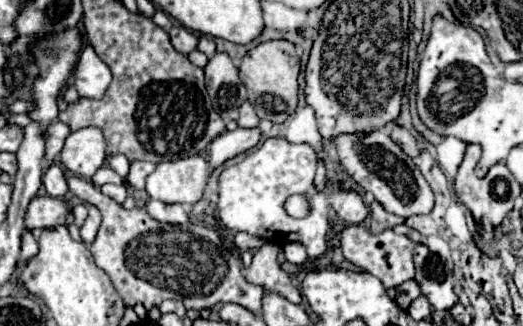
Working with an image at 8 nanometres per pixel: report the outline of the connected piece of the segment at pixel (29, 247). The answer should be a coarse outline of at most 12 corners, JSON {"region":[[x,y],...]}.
{"region":[[31,232],[23,234],[21,260],[37,254],[37,242]]}

